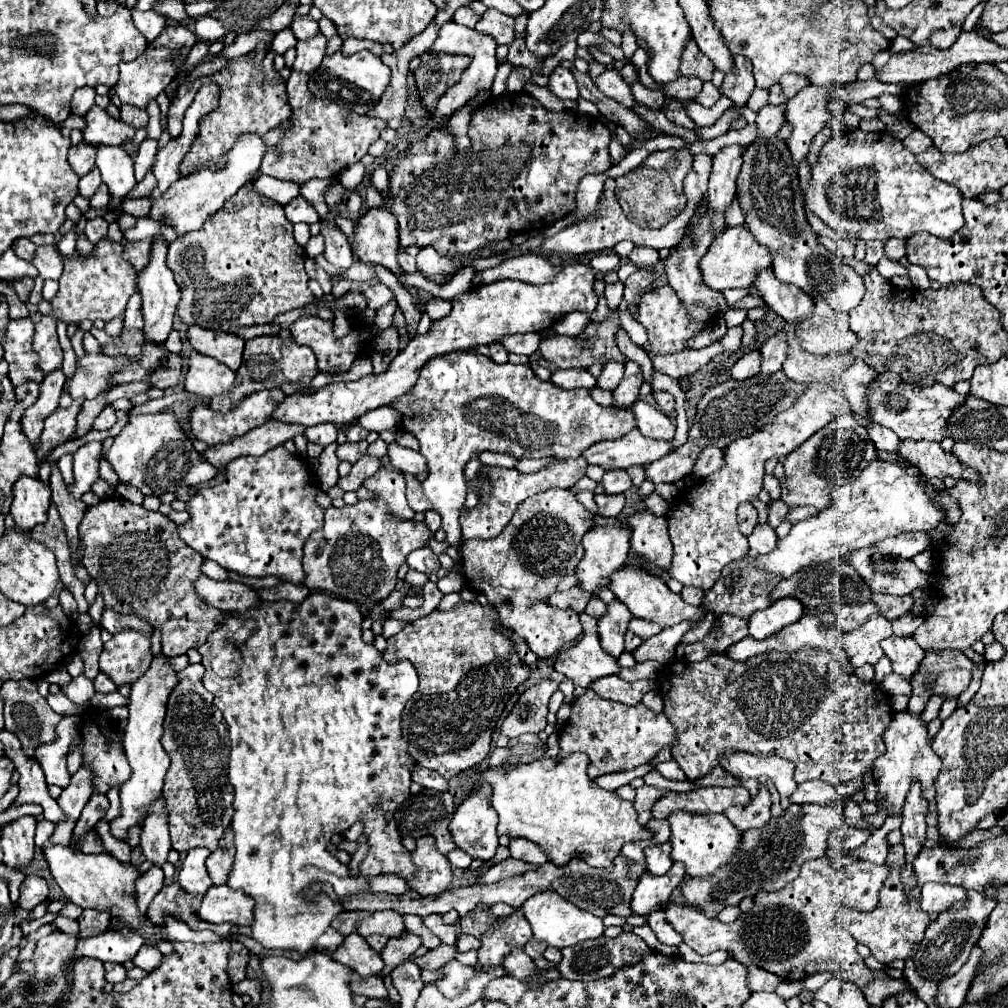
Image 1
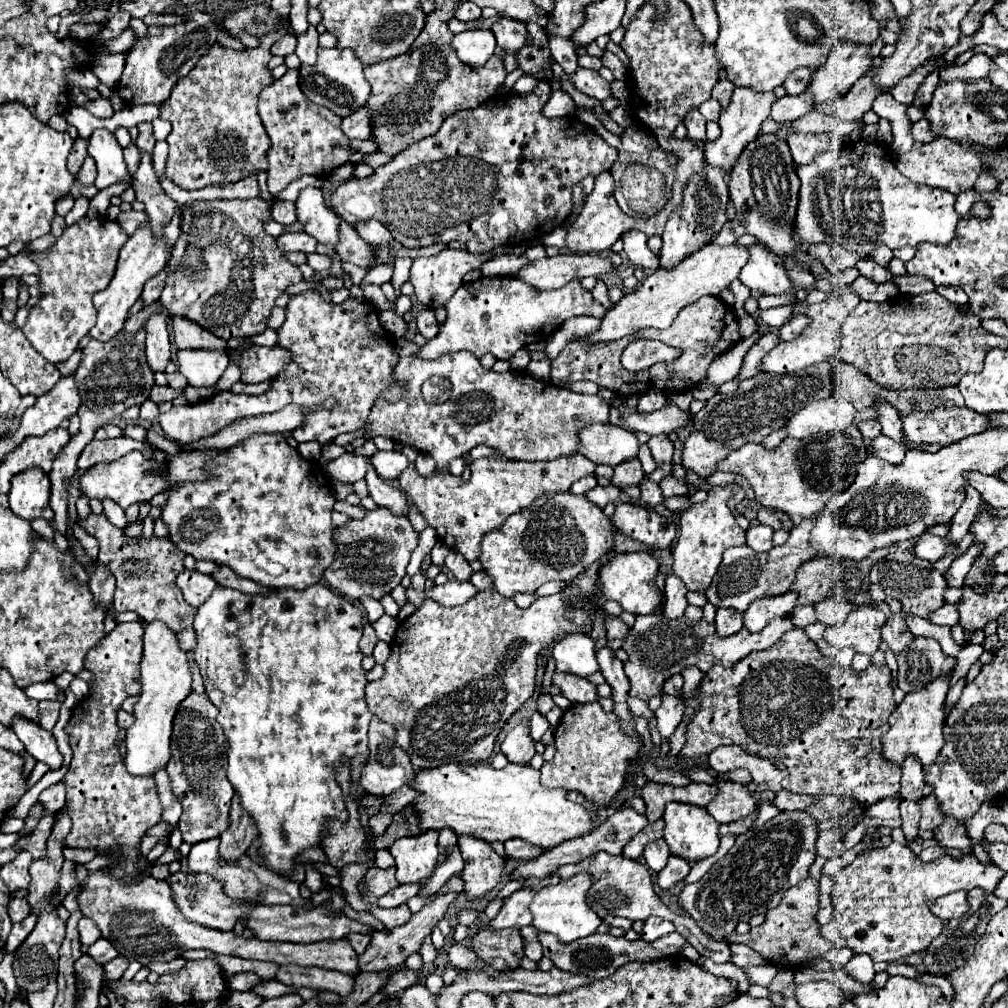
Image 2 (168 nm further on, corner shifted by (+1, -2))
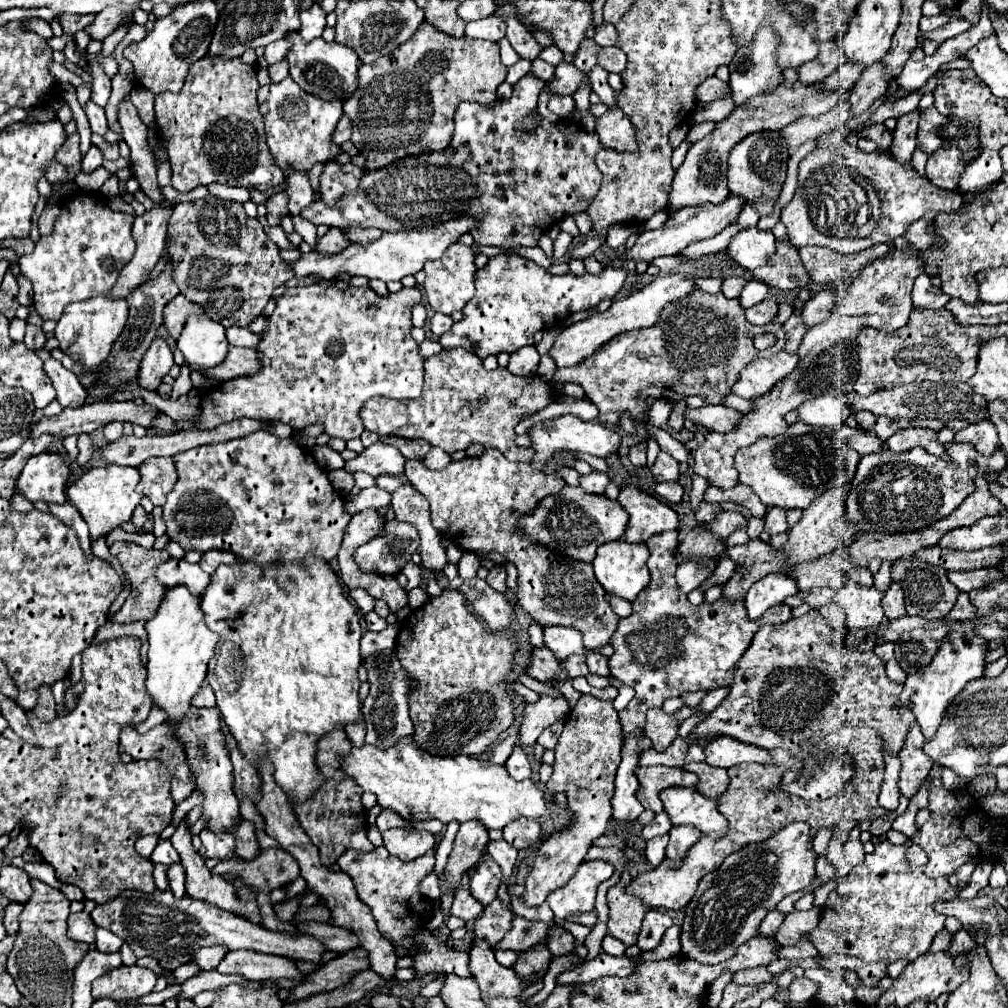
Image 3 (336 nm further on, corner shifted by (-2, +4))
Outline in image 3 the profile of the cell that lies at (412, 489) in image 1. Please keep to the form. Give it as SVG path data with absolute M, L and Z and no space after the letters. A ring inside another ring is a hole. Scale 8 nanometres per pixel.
M485 450L481 456L477 458L465 458L461 462L451 462L447 468L443 470L431 470L425 466L423 458L413 458L405 462L405 478L409 480L409 484L419 490L431 506L431 522L433 528L439 530L443 536L447 536L451 540L451 544L461 546L465 552L471 554L489 554L489 552L501 552L511 564L515 564L515 568L519 570L519 592L517 592L517 602L523 610L527 610L535 622L539 622L541 626L567 626L567 628L575 628L583 634L583 642L589 650L593 648L601 648L605 644L609 644L609 638L613 636L613 630L617 630L617 622L621 620L617 614L613 614L609 602L605 600L605 590L601 588L601 584L597 582L591 564L585 562L577 562L577 560L569 560L569 558L561 558L555 556L553 552L549 552L547 548L541 548L541 544L529 542L527 538L519 536L515 530L517 524L517 516L523 512L529 512L535 508L535 504L549 496L549 494L557 494L565 482L563 478L557 474L557 470L571 466L577 462L579 458L573 456L571 452L557 452L557 456L553 456L541 470L535 470L531 464L523 464L523 462L509 462L499 450ZM553 460L557 460L557 466L551 474L545 472L545 466L549 466Z

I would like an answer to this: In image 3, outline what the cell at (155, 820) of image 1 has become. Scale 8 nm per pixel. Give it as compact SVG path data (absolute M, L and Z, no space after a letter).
M131 726L121 730L121 746L127 754L137 758L161 760L171 774L171 798L183 802L193 792L193 780L189 778L189 766L185 752L175 736L167 736L167 726L155 726L147 734L137 734Z

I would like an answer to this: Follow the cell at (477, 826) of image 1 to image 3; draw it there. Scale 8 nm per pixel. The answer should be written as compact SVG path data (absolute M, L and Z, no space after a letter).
M483 850L477 866L473 868L473 874L469 876L471 896L479 900L483 906L487 906L489 902L495 900L497 888L501 886L501 878L503 874L499 864L493 860L493 856L487 850Z

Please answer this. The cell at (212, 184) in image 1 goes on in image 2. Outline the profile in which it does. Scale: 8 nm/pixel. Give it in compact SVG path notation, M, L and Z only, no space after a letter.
M178 204L172 222L166 226L166 232L164 232L166 240L154 242L154 236L150 232L150 222L148 222L146 226L138 228L138 232L134 236L130 236L130 240L122 246L118 266L116 266L116 274L114 274L112 282L102 292L94 294L94 308L98 312L98 320L96 320L96 326L90 330L92 338L96 338L100 342L108 342L110 338L114 338L124 328L124 322L128 320L128 310L140 298L144 282L150 280L154 274L158 274L164 268L164 264L170 260L172 246L180 234L180 210L182 208L184 206Z

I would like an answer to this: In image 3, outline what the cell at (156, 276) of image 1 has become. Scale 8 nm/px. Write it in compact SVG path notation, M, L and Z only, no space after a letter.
M155 338L141 362L141 376L139 382L147 390L157 390L161 384L161 378L171 370L173 366L173 352L167 346L163 338Z

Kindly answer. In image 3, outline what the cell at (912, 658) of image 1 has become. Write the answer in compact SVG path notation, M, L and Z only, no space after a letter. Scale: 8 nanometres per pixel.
M897 582L891 584L891 588L885 592L883 598L883 612L887 616L887 620L897 620L907 616L905 614L905 602L903 602L903 590Z

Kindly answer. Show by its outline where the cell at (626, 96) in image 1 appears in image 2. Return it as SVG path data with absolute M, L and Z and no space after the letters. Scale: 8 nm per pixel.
M578 68L568 78L570 78L570 82L574 84L576 90L580 90L582 94L586 94L590 98L594 96L596 100L606 100L610 96L610 84L596 70Z

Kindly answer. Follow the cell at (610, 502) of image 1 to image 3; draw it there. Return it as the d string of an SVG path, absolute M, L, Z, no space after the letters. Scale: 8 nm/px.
M591 472L587 476L581 476L581 488L591 494L603 494L609 482L609 476L603 472Z

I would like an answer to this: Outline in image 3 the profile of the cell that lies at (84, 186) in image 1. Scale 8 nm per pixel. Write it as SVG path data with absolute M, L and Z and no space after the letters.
M91 146L89 152L83 156L83 164L81 164L81 172L91 174L95 168L99 168L103 164L103 152L97 146Z

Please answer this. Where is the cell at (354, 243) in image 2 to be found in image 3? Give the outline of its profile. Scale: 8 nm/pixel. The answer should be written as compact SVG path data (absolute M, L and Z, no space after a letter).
M333 226L323 238L317 238L317 252L321 254L337 254L349 246L349 238L345 230Z

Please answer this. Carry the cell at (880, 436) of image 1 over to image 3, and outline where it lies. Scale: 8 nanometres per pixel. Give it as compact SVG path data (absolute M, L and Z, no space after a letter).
M855 412L855 418L857 418L857 424L863 428L863 430L871 430L877 422L877 416L873 416L871 412Z

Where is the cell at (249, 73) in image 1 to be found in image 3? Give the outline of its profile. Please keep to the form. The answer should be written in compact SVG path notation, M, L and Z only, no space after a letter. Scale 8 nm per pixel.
M201 58L197 60L185 78L183 88L177 94L163 92L155 96L155 124L159 138L167 140L169 160L173 168L173 188L189 192L197 186L209 186L211 182L227 186L243 186L265 190L285 180L285 174L275 164L273 154L265 144L263 120L257 110L257 64L245 64L237 58Z

